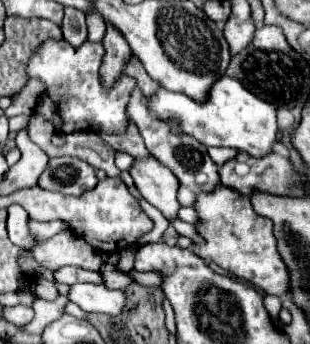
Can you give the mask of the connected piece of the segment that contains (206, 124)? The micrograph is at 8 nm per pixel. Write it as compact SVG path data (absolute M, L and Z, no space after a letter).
M230 76L220 78L212 86L210 96L204 104L198 104L184 94L176 94L160 88L148 102L148 108L154 110L160 120L166 120L166 122L176 120L182 132L194 136L198 142L206 146L230 146L230 148L248 152L254 158L262 158L270 154L274 142L278 142L276 108L260 100L252 92L248 92L238 80Z

